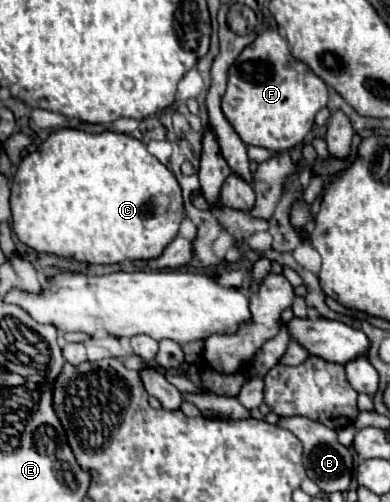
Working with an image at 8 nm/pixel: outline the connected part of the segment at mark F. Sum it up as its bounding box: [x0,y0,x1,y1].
[221,29,329,151]

